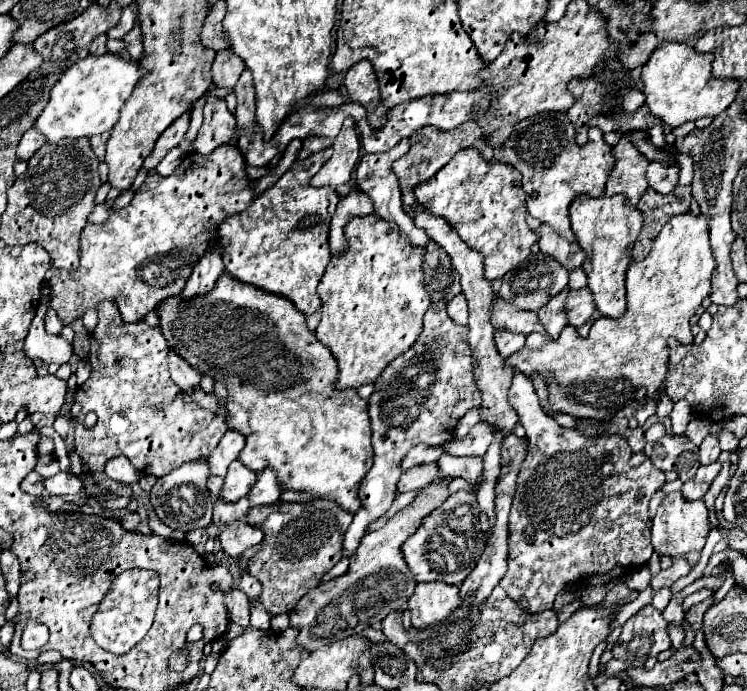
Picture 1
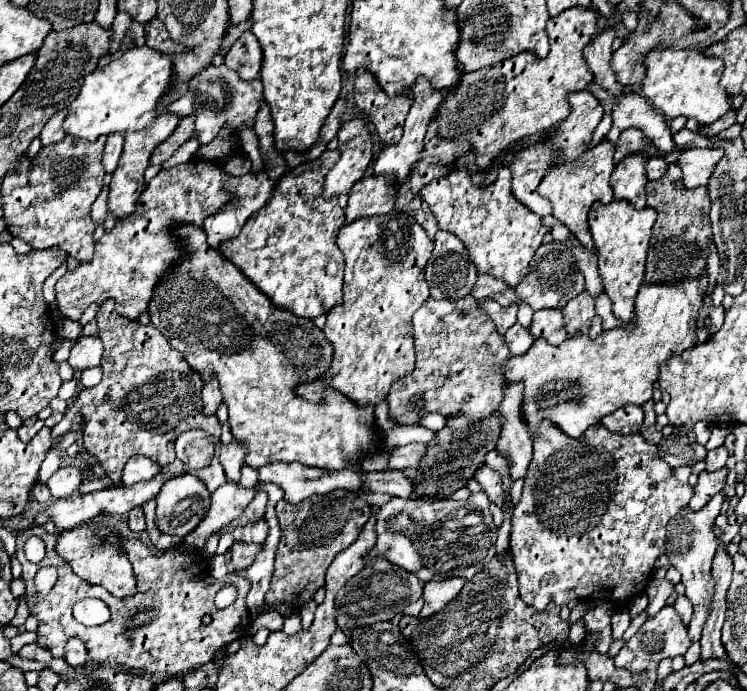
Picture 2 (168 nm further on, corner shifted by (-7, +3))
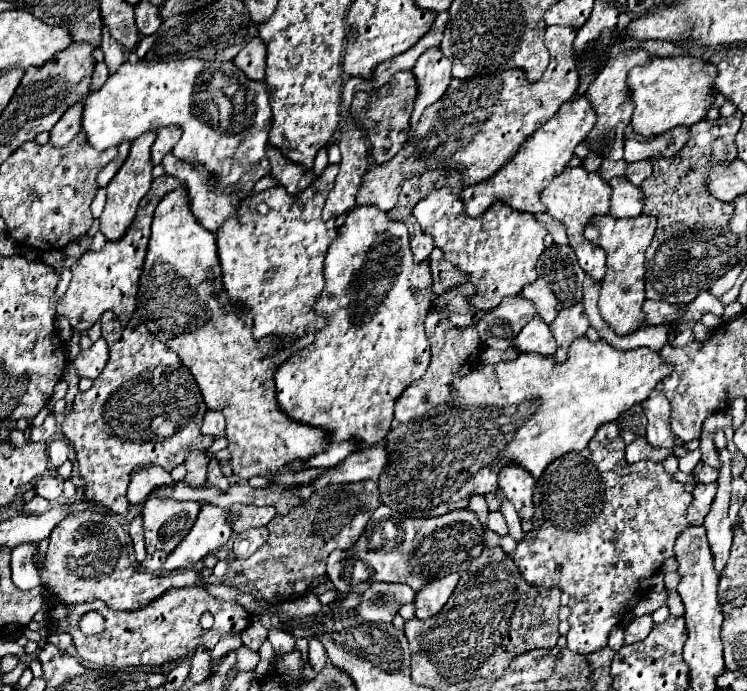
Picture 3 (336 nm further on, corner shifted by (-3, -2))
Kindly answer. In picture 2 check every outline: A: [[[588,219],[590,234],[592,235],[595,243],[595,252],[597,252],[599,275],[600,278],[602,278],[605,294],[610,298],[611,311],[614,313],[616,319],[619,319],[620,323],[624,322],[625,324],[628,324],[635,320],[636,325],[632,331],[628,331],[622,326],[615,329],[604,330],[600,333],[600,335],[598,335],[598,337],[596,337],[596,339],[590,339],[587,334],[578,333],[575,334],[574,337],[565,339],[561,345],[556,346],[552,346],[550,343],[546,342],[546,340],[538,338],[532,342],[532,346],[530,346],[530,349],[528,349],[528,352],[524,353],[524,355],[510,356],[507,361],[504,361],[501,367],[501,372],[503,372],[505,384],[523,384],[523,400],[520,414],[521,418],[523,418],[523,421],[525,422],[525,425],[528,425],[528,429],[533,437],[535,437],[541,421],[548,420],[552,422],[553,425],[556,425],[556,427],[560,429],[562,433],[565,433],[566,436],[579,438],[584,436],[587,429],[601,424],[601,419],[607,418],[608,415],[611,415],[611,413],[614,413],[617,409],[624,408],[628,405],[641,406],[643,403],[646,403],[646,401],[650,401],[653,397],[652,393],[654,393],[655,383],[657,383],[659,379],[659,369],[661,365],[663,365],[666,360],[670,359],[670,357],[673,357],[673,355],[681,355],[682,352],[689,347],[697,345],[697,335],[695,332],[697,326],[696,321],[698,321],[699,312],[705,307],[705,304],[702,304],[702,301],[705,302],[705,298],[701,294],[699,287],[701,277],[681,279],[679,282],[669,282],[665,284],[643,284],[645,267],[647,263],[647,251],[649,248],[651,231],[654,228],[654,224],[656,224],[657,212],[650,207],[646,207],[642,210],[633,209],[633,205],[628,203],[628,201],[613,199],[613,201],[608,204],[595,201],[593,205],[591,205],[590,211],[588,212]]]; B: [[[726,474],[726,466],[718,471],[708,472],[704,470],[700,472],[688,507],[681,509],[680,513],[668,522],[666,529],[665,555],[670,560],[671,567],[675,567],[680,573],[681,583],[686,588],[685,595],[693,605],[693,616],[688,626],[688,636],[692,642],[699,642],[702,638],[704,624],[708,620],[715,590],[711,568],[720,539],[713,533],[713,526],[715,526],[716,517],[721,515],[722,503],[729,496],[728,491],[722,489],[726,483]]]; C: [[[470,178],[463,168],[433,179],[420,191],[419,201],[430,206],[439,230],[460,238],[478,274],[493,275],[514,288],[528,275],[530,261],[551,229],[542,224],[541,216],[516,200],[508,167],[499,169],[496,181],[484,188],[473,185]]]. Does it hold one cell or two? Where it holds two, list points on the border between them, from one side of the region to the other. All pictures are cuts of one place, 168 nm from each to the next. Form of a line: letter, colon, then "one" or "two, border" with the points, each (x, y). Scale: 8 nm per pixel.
A: two, border (643, 284), (638, 289), (634, 300), (635, 319)
B: two, border (722, 490), (716, 492), (700, 510), (694, 511), (687, 508)
C: one

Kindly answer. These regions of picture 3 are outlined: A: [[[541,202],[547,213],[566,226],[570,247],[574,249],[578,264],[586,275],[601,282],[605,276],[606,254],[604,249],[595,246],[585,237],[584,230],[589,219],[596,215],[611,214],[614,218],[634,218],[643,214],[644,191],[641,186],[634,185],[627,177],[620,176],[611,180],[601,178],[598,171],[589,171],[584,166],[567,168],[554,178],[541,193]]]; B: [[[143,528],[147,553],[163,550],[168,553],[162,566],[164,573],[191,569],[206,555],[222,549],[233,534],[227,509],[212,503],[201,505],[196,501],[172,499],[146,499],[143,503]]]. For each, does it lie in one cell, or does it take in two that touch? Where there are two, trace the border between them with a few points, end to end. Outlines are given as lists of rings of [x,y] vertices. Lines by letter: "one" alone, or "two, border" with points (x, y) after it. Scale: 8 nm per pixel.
A: two, border (607, 181), (612, 190), (608, 207), (609, 213)
B: two, border (201, 505), (191, 530), (168, 553)

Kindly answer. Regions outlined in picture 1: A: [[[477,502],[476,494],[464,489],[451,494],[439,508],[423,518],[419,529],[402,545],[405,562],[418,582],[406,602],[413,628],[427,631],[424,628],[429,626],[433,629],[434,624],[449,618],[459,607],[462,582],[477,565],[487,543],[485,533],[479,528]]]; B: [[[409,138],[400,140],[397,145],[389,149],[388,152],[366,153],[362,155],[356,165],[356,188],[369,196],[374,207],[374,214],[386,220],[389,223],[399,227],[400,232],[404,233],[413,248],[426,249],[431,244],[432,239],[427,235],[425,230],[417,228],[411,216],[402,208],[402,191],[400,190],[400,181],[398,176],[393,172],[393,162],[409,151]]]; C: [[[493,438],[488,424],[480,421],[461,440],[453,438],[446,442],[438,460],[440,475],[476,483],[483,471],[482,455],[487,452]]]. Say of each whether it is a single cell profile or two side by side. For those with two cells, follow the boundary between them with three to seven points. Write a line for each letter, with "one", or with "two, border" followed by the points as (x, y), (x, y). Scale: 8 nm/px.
A: two, border (418, 583), (421, 581), (442, 581), (459, 587)
B: one
C: two, border (444, 451), (446, 450), (454, 455), (481, 455)

